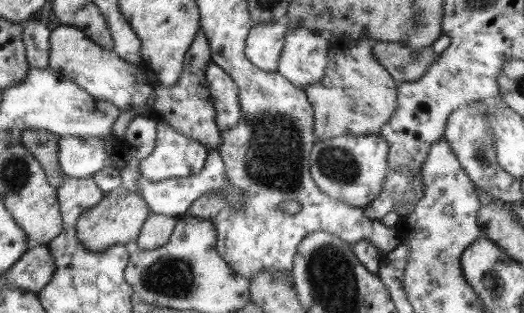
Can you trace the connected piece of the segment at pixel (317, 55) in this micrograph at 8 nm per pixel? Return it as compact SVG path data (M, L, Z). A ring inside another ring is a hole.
M312 29L289 30L277 72L299 88L321 82L332 42L327 35Z

